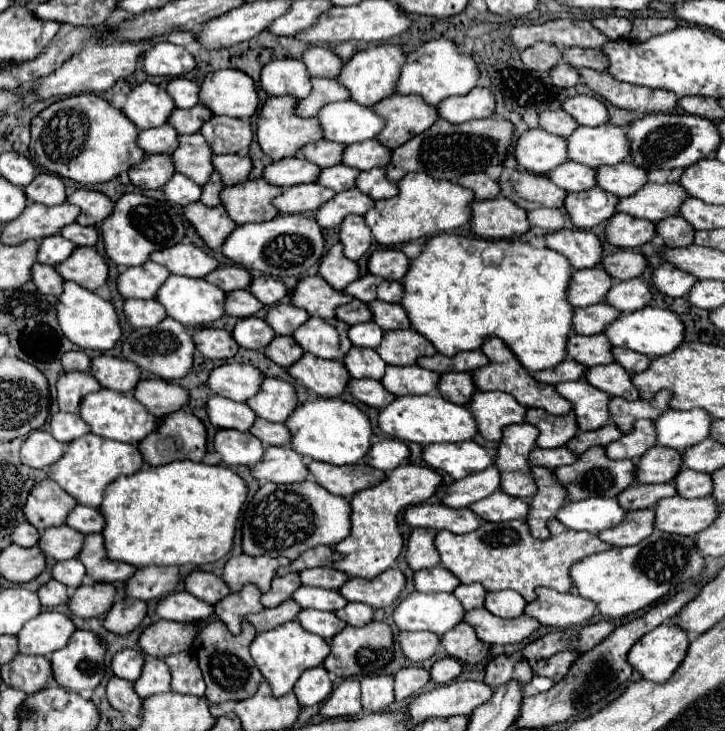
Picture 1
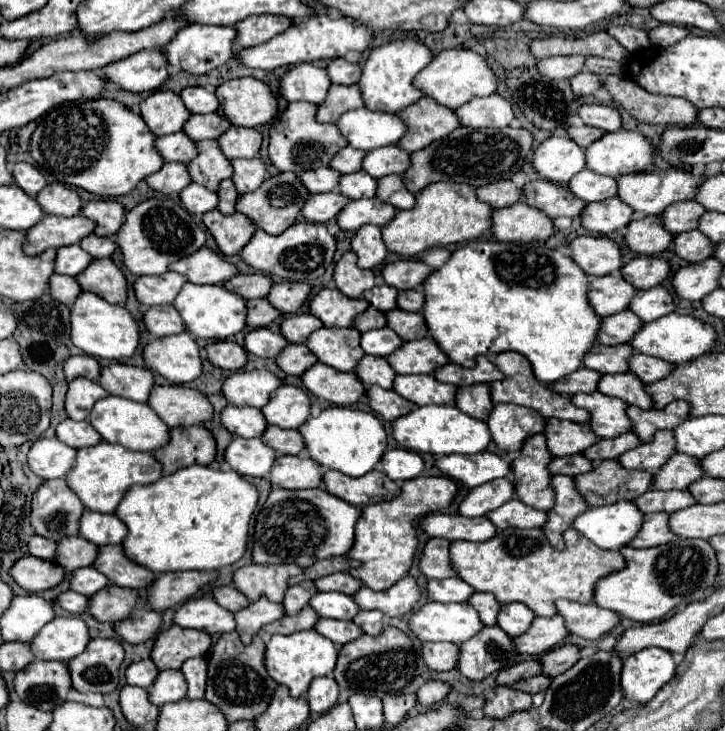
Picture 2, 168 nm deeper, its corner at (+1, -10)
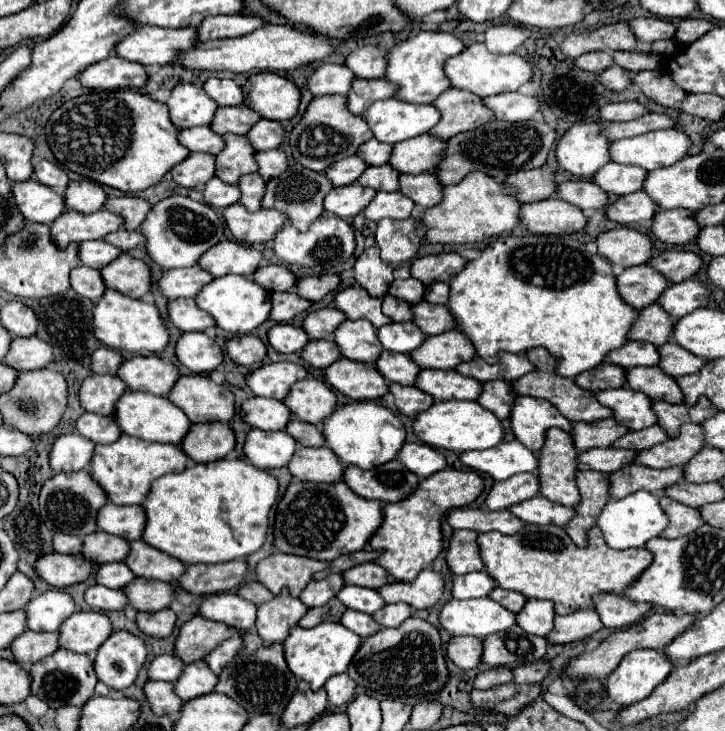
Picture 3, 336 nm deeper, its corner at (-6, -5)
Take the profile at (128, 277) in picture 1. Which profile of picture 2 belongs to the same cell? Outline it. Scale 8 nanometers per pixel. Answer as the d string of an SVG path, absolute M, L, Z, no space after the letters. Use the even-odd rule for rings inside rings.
M167 272L161 276L139 276L135 282L135 296L143 306L173 304L185 282L187 278L177 272Z

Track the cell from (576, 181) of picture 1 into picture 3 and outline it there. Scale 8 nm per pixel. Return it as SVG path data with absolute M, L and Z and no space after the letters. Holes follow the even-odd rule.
M610 161L608 165L600 167L600 171L596 171L592 181L600 185L600 189L606 189L610 197L620 197L620 195L640 191L644 175L646 175L646 169Z

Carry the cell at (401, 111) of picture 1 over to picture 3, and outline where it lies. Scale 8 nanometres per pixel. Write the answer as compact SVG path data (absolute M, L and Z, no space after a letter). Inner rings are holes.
M446 89L436 101L436 109L440 111L440 121L428 131L436 139L450 139L462 131L476 129L492 119L492 111L482 105L482 99L470 91Z

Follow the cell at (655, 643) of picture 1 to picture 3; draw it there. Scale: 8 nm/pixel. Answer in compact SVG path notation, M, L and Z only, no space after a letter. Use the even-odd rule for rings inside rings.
M638 649L628 653L606 679L608 699L628 707L646 699L672 671L672 661L656 649Z

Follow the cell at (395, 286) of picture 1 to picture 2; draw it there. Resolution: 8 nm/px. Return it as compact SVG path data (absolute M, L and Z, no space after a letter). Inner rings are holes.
M405 290L397 296L397 306L407 312L421 312L423 304L425 304L423 290Z

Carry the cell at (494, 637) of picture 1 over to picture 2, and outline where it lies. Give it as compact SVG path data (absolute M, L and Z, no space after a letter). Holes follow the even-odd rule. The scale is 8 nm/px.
M561 616L535 618L533 626L523 636L515 638L515 642L517 642L517 650L521 650L521 654L539 656L539 654L549 652L557 644L563 644L563 640L569 634L571 632L565 626L565 618L561 618Z

